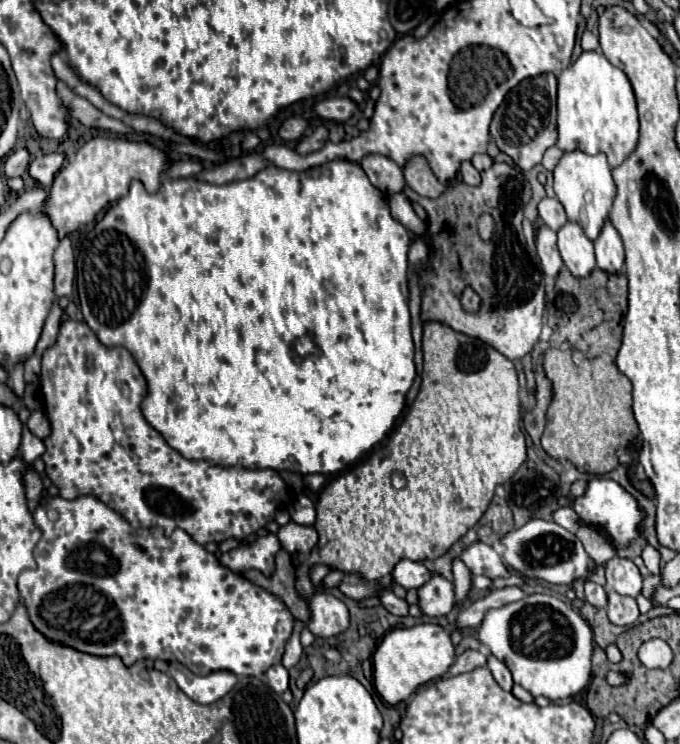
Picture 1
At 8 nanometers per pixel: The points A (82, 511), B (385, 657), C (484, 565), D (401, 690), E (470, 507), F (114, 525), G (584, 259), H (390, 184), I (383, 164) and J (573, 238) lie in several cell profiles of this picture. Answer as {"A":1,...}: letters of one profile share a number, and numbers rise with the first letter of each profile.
{"A":1,"B":2,"C":3,"D":2,"E":4,"F":1,"G":5,"H":6,"I":6,"J":5}

